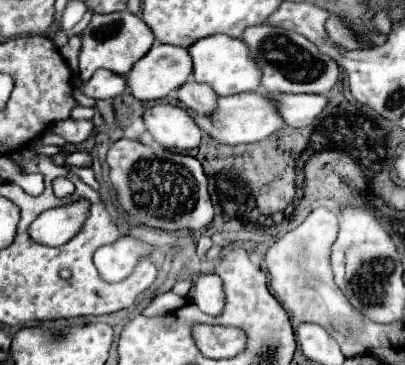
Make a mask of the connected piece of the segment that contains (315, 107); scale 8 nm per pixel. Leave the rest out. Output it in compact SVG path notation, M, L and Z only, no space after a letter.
M277 93L277 113L289 127L305 127L309 125L327 105L327 97L323 95L293 95L293 93Z

